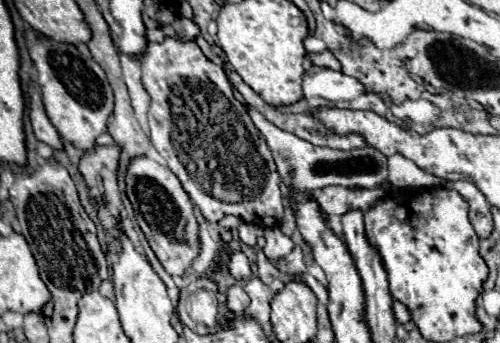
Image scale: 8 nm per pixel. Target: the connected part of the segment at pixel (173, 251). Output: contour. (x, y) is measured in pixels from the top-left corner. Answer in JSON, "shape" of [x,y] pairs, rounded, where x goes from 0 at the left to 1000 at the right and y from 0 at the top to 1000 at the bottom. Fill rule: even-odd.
{"shape":[[[280,452],[252,493],[252,569],[268,603],[272,644],[292,685],[296,714],[340,802],[368,802],[396,749],[396,650],[380,598],[380,574],[364,551],[352,510],[320,475]]]}

